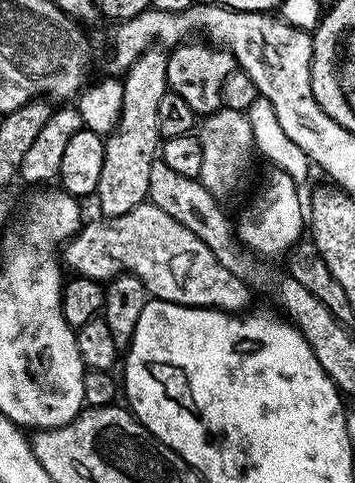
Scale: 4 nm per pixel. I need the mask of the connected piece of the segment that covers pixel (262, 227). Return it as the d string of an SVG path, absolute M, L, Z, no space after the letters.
M271 169L269 173L266 183L262 186L262 191L251 200L250 207L239 218L236 218L238 241L242 243L245 249L258 256L270 256L266 254L285 255L304 234L304 198L298 195L299 183L294 182L283 170Z

